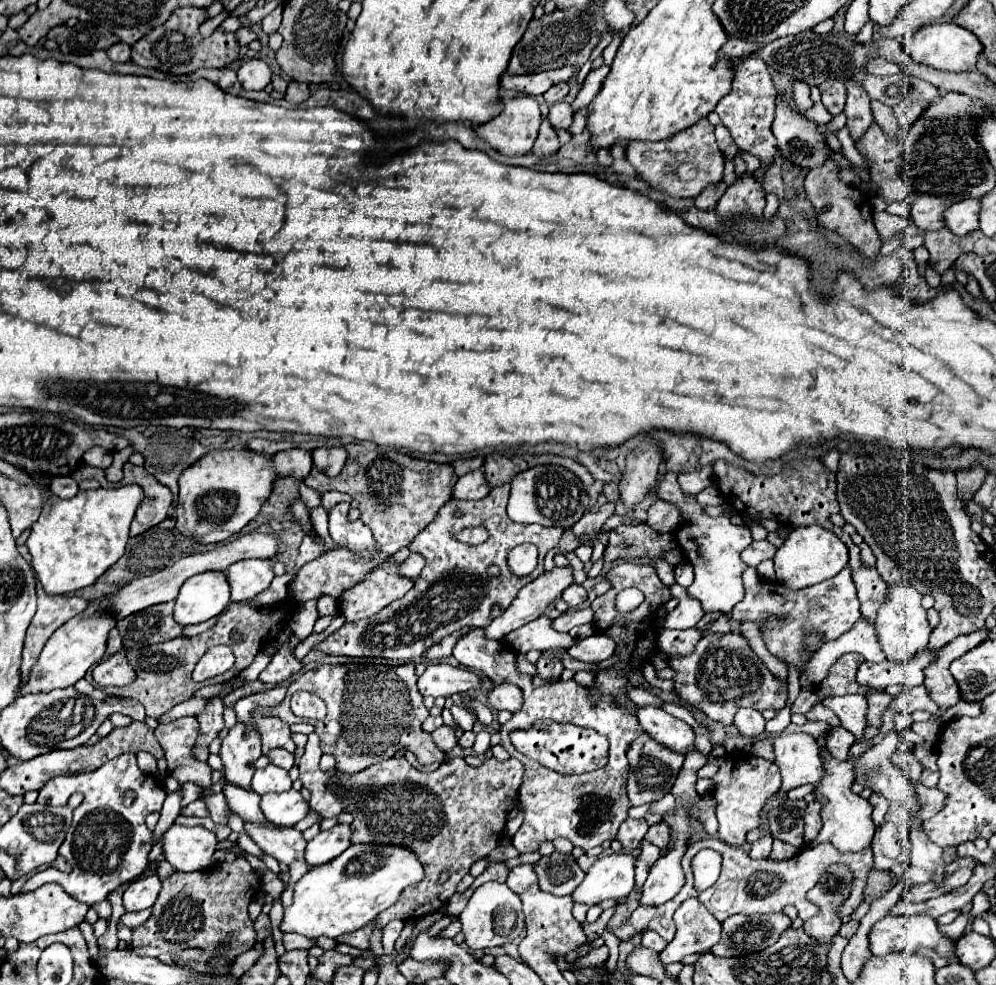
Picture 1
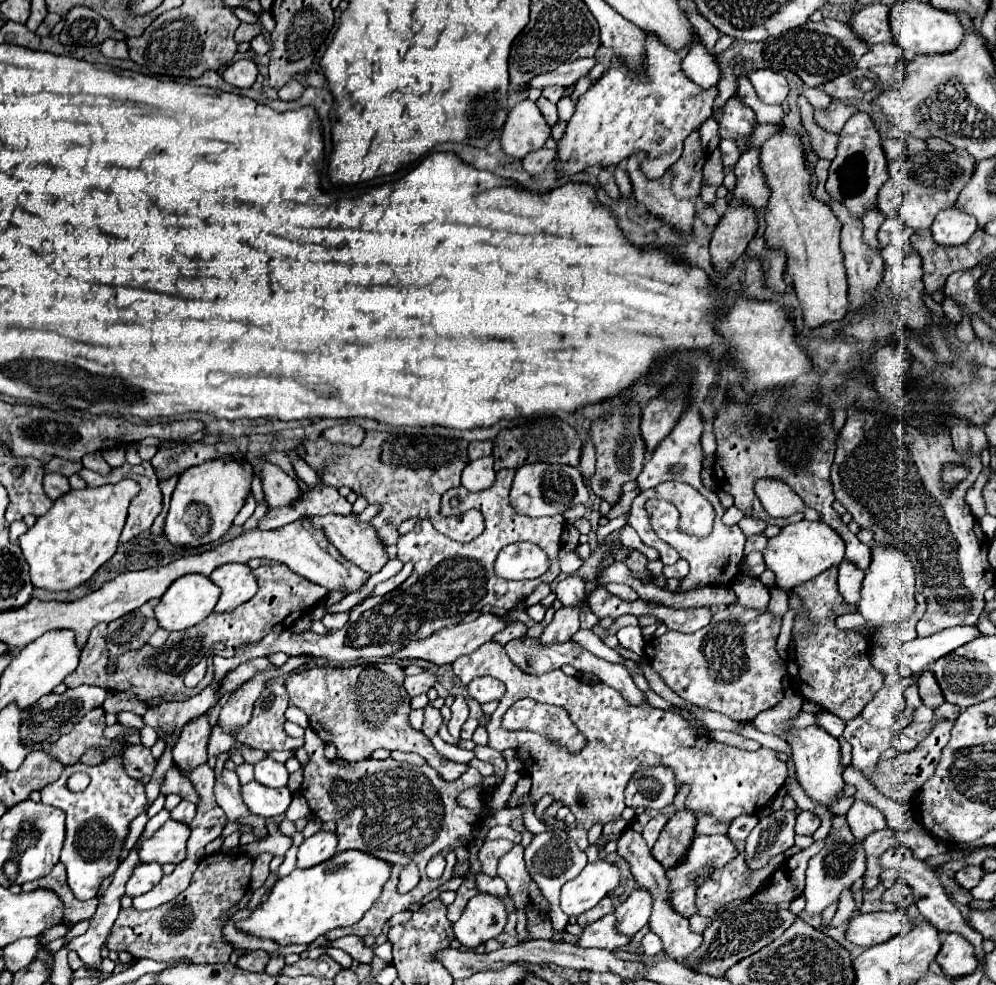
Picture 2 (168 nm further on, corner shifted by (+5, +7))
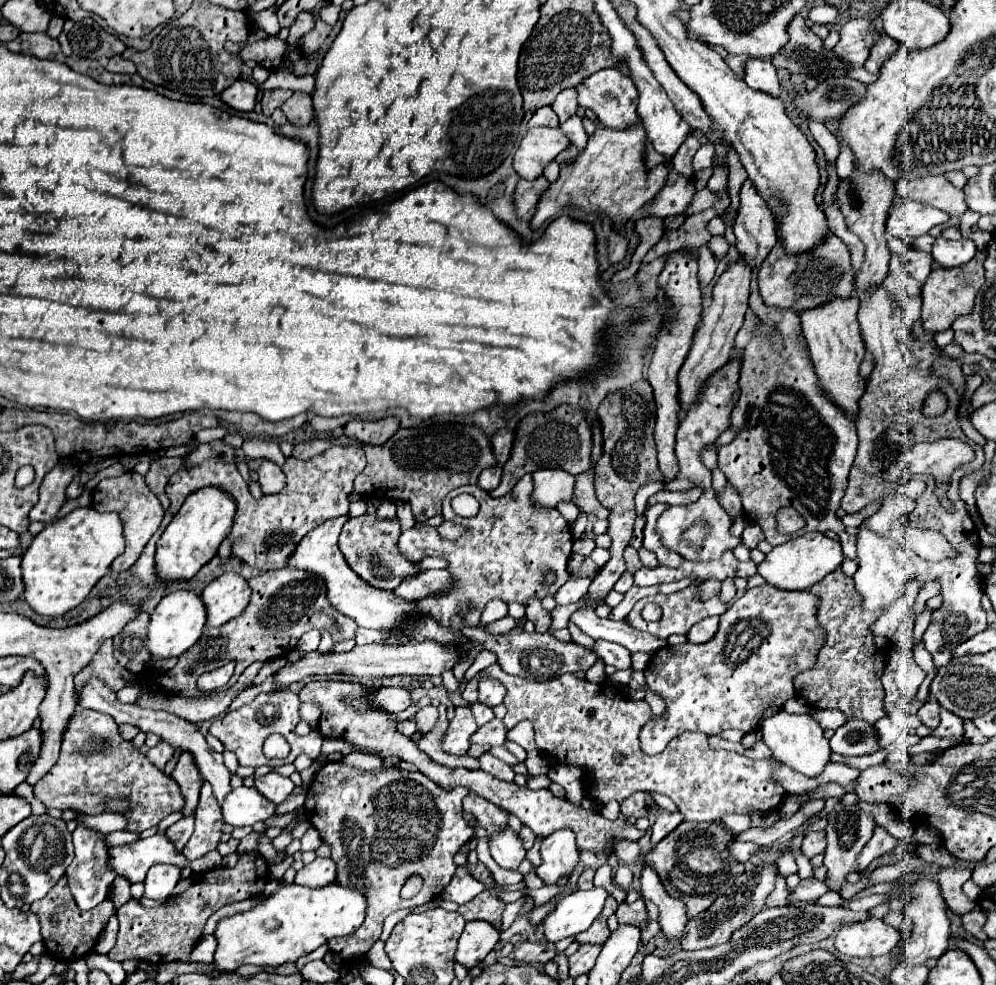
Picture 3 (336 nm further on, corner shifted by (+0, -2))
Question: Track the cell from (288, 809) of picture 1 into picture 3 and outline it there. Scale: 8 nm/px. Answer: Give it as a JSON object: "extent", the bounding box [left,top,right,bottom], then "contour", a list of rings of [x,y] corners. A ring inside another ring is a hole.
{"extent":[221,787,275,827],"contour":[[[237,787],[221,803],[223,821],[233,827],[253,825],[275,815],[275,805],[265,801],[255,787]]]}

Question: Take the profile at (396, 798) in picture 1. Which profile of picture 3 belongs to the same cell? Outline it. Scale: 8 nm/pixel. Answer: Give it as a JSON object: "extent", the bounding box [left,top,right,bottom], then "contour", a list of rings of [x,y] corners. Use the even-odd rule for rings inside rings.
{"extent":[305,763,473,963],"contour":[[[327,763],[315,775],[305,799],[305,813],[321,839],[331,847],[331,859],[337,865],[337,883],[367,889],[363,925],[353,935],[333,937],[327,943],[343,963],[355,963],[379,939],[383,919],[389,913],[425,905],[449,885],[457,869],[453,857],[473,837],[473,829],[461,815],[461,799],[469,789],[455,787],[453,791],[445,791],[423,773],[401,771],[399,767],[375,773],[365,771],[343,781],[341,773],[331,773],[331,767]],[[409,875],[423,877],[423,887],[411,901],[403,901],[399,893]]]}

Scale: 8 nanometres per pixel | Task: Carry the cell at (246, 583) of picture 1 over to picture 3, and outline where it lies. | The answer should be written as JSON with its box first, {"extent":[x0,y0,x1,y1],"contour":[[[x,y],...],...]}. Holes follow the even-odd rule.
{"extent":[201,573,251,627],"contour":[[[223,573],[213,579],[201,593],[203,605],[207,609],[207,625],[221,627],[245,609],[249,603],[251,589],[247,581],[237,573]]]}

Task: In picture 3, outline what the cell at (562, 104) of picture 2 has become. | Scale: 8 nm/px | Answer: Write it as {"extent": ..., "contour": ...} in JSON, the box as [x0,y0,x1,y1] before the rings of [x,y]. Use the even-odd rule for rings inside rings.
{"extent":[561,117,587,154],"contour":[[[571,117],[569,121],[565,121],[563,125],[561,125],[561,131],[571,139],[571,143],[577,147],[578,154],[580,154],[583,149],[585,149],[585,145],[587,145],[587,133],[585,133],[585,129],[583,129],[583,123],[581,123],[581,117]]]}

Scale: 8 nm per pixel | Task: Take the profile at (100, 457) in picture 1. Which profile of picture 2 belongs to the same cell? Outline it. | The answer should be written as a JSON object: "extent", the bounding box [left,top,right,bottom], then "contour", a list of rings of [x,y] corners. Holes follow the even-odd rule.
{"extent":[102,448,124,466],"contour":[[[112,448],[112,450],[102,450],[102,458],[110,464],[110,466],[120,466],[124,464],[124,448]]]}

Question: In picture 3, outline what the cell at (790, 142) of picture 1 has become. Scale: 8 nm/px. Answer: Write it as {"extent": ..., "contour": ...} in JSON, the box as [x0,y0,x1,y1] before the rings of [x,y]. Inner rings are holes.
{"extent":[745,59,781,97],"contour":[[[747,59],[745,61],[745,83],[757,91],[779,97],[781,87],[775,75],[775,65],[763,59]]]}

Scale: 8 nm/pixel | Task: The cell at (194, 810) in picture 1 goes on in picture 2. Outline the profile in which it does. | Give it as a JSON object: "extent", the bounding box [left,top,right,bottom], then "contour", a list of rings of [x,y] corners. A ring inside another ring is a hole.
{"extent":[170,800,196,824],"contour":[[[182,800],[182,802],[180,802],[170,814],[172,814],[172,820],[178,820],[178,822],[184,822],[184,824],[190,824],[190,822],[194,820],[194,814],[196,814],[196,804]]]}

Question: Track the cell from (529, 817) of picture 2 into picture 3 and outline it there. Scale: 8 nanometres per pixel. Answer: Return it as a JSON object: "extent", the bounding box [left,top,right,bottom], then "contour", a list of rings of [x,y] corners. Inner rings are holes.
{"extent":[479,753,515,782],"contour":[[[489,753],[481,755],[481,757],[479,757],[479,761],[481,761],[481,767],[483,767],[485,771],[487,771],[487,767],[489,767],[489,773],[498,779],[511,782],[515,777],[513,769],[511,769],[507,763],[499,761],[497,757],[493,757],[493,755],[489,755]]]}

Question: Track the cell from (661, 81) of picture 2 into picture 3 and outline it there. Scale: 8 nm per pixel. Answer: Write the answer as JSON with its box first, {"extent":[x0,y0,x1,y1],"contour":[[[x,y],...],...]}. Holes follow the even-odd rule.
{"extent":[531,123,667,233],"contour":[[[641,123],[625,129],[605,129],[597,127],[595,135],[589,137],[585,151],[577,157],[577,161],[569,167],[561,167],[559,179],[543,193],[537,203],[537,211],[531,219],[531,229],[539,229],[545,221],[553,219],[557,211],[567,205],[579,207],[585,213],[603,213],[611,219],[613,227],[619,233],[625,233],[625,225],[631,217],[641,211],[641,207],[651,201],[667,179],[667,167],[659,165],[653,171],[647,171],[643,165],[643,149],[645,149],[645,129]]]}

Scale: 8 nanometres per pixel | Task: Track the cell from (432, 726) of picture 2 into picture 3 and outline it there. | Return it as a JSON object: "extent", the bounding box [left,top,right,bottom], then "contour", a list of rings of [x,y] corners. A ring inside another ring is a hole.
{"extent":[415,705,437,733],"contour":[[[433,705],[419,709],[417,715],[415,715],[415,723],[417,723],[421,733],[429,733],[433,729],[435,721],[437,721],[437,707],[433,707]]]}

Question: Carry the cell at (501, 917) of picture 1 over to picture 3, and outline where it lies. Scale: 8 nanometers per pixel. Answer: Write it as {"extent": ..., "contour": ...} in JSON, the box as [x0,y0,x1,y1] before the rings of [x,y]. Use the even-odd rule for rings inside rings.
{"extent":[455,921,499,969],"contour":[[[487,921],[467,923],[455,951],[455,961],[465,969],[477,967],[499,941],[499,931]]]}

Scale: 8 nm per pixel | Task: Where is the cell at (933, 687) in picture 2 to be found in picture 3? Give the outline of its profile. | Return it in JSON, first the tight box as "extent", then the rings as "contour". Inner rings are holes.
{"extent":[917,703,939,731],"contour":[[[925,703],[917,711],[917,717],[923,721],[923,725],[927,725],[933,731],[939,725],[939,705],[937,703]]]}

